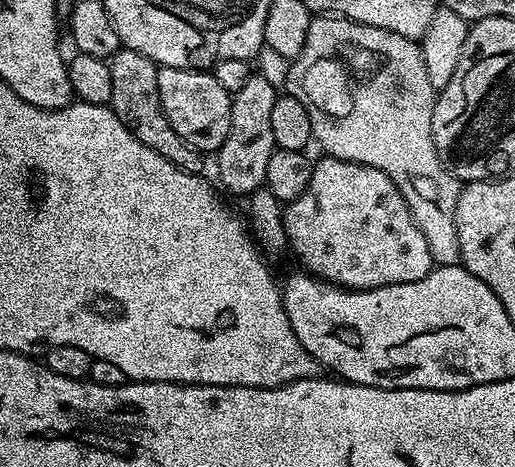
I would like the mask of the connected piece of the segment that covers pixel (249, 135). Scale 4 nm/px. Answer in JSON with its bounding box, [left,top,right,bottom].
[215,74,278,198]

